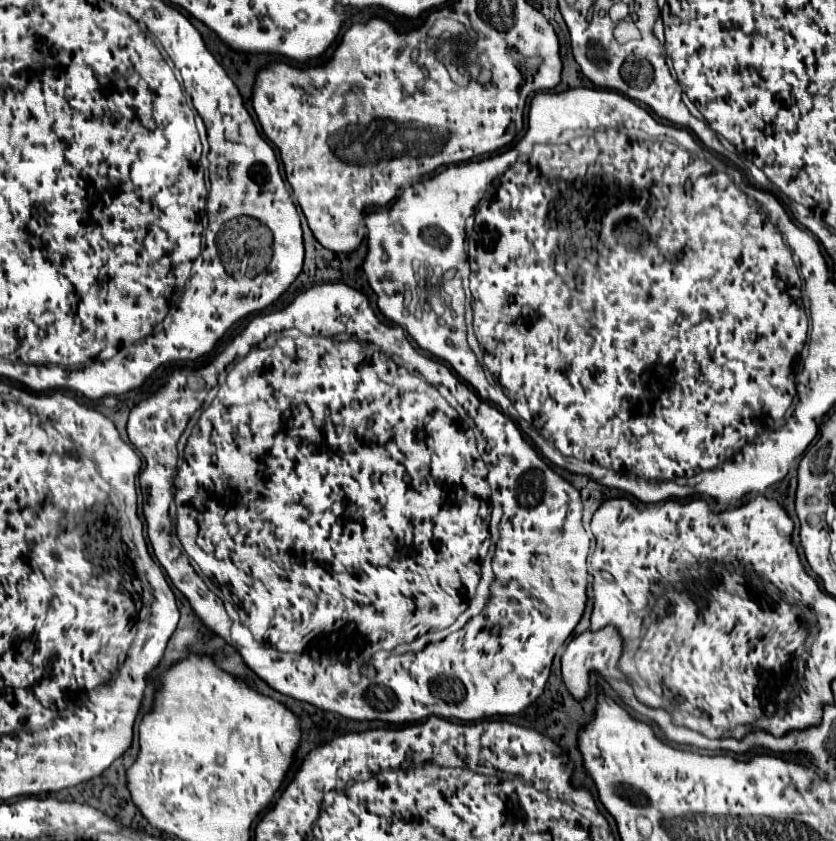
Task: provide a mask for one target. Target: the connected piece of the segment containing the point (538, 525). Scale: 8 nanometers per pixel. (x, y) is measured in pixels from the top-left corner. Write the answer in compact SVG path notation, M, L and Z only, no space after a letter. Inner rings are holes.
M341 281L314 285L308 288L308 291L300 293L300 295L298 295L298 297L296 297L296 299L294 299L294 301L284 309L267 315L256 315L253 320L250 321L250 325L235 337L233 341L218 355L218 357L214 359L214 361L210 360L208 364L206 363L200 366L198 371L196 371L196 375L198 375L198 377L202 377L202 379L204 379L204 383L206 383L206 389L210 389L210 385L216 385L218 375L220 375L220 373L222 373L222 371L232 363L234 363L234 367L232 367L232 371L228 373L226 383L224 383L224 385L220 385L218 395L216 395L216 399L210 403L210 407L206 407L206 409L202 411L200 421L198 421L198 425L194 427L194 431L192 431L192 428L187 428L186 425L192 421L192 417L196 415L196 411L200 411L200 399L196 397L196 391L188 385L188 373L184 373L184 371L176 371L176 373L172 373L172 377L168 379L168 383L166 383L158 393L154 393L154 395L152 395L150 399L146 399L146 401L140 401L140 403L130 411L130 419L128 419L128 439L130 439L130 443L136 447L136 451L138 451L138 453L144 457L144 461L146 461L146 467L144 467L144 471L140 473L140 491L142 491L142 495L144 495L144 517L146 517L146 523L148 523L148 537L150 537L150 541L152 541L154 555L156 555L158 563L166 569L166 573L168 573L168 577L172 579L172 583L174 583L174 585L180 589L180 593L190 601L190 605L192 605L192 609L196 611L196 615L198 615L198 617L200 617L200 619L202 619L202 621L204 621L204 623L206 623L214 633L218 633L220 637L224 637L224 639L228 641L228 613L226 613L226 609L224 609L222 599L230 601L230 603L238 609L238 613L240 613L240 621L242 621L242 623L250 629L250 633L254 635L254 637L248 637L248 639L232 639L232 637L230 637L230 643L238 649L238 653L242 655L242 659L246 661L246 665L248 665L248 667L250 667L250 669L260 677L260 679L264 679L272 689L280 691L282 695L290 695L290 697L294 697L294 699L308 701L308 703L316 705L318 709L324 709L324 711L344 715L344 717L348 717L348 719L358 719L358 721L382 719L382 721L390 721L390 723L416 723L416 721L422 721L422 719L426 719L426 717L430 717L430 715L436 715L436 717L444 717L444 719L480 721L480 719L488 719L488 717L494 717L494 715L516 715L516 713L520 713L520 711L524 711L524 709L526 709L526 705L528 705L526 701L530 701L530 703L532 703L532 701L536 701L536 699L538 699L538 695L540 695L540 693L544 691L544 687L546 687L546 681L548 681L548 675L550 675L550 665L552 665L552 659L554 659L554 655L556 655L558 647L560 647L560 645L570 637L570 633L574 631L574 627L576 627L578 619L582 617L582 613L584 613L584 609L586 609L586 559L588 559L588 549L590 549L590 537L588 537L588 533L586 533L586 529L584 529L584 525L582 525L582 501L580 501L580 493L578 493L578 491L576 491L568 481L564 481L558 473L554 473L554 471L552 471L552 467L550 467L550 465L548 465L548 463L538 455L538 451L536 451L530 443L526 443L526 441L524 441L524 437L522 437L520 429L516 427L516 423L514 423L510 417L506 417L504 413L500 413L500 411L498 411L496 407L492 407L490 403L486 403L486 401L478 399L478 397L476 397L476 393L474 393L472 389L468 389L468 387L464 385L464 381L462 381L462 379L460 379L452 369L448 369L448 365L444 365L444 363L440 363L440 361L432 361L432 359L424 357L422 353L418 353L418 351L410 345L410 341L406 339L406 335L404 335L404 331L402 331L402 329L398 329L396 325L388 325L388 323L384 323L384 321L380 321L380 319L376 317L376 313L372 311L372 307L370 307L370 303L368 303L366 295L358 293L356 289L352 289L352 287L344 285ZM286 329L298 329L298 331L300 331L300 335L298 335L296 339L294 339L294 337L280 337L280 339L276 341L276 345L274 345L274 347L258 349L260 341L264 341L268 335L272 335L272 333L282 333L282 331L286 331ZM340 333L344 333L344 335L346 335L346 339L338 339L338 335L340 335ZM436 385L446 385L446 387L450 389L450 393L458 399L458 403L466 409L466 413L470 413L470 419L476 423L476 427L480 429L480 433L482 433L482 437L484 437L488 463L490 463L494 469L498 469L498 495L500 495L500 501L502 501L502 519L500 519L500 541L498 541L498 545L496 545L496 549L494 549L494 555L492 555L494 581L492 581L492 587L490 587L490 601L488 601L488 607L486 607L486 613L490 613L490 611L494 609L494 617L490 617L490 619L494 619L494 621L470 619L470 621L468 621L460 631L456 631L456 633L448 635L448 637L446 637L446 639L442 639L442 641L428 643L422 651L412 651L412 653L392 655L392 657L388 657L388 659L376 659L374 655L376 655L376 651L380 651L380 649L392 649L392 647L396 647L398 643L414 641L418 635L422 635L422 633L426 633L426 631L438 631L438 629L444 629L444 627L452 625L452 623L454 623L454 619L458 619L458 615L466 609L468 595L470 595L470 593L476 589L476 585L478 585L478 579L480 579L480 563L478 563L478 561L482 561L482 559L486 557L486 551L488 551L488 545L490 545L490 531L488 531L488 523L490 523L490 487L488 487L488 481L486 481L488 467L486 467L486 463L480 459L480 455L478 455L478 451L476 451L474 433L466 433L466 431L460 427L458 413L456 413L456 411L446 403L446 399L438 393ZM183 456L184 465L180 467L180 471L178 471L178 475L176 475L176 481L174 481L175 471L177 467L182 464ZM173 499L176 501L176 507L178 507L178 521L176 521L178 537L182 539L182 545L184 545L186 553L188 553L188 555L198 563L198 567L200 567L200 569L202 569L202 573L212 581L212 587L216 589L216 593L218 593L222 599L220 599L214 591L210 591L210 589L208 589L208 585L206 585L204 579L194 571L194 565L190 564L190 558L186 553L184 553L184 551L182 551L182 547L180 547L180 543L178 543L178 537L176 537L176 533L174 533L172 519L170 519L170 513L168 513ZM366 663L370 663L370 665L374 665L374 667L376 667L376 677L372 677L372 679L370 679L370 677L366 677L366 675L362 675L362 673L360 673L360 665L366 665Z

